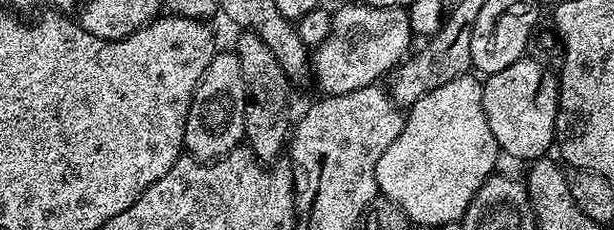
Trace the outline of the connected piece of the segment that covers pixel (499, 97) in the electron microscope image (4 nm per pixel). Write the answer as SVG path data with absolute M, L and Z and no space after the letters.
M525 58L506 66L506 70L491 73L483 81L484 113L490 122L497 149L516 160L531 162L545 155L556 138L556 109L558 107L558 80L548 73L540 61Z

